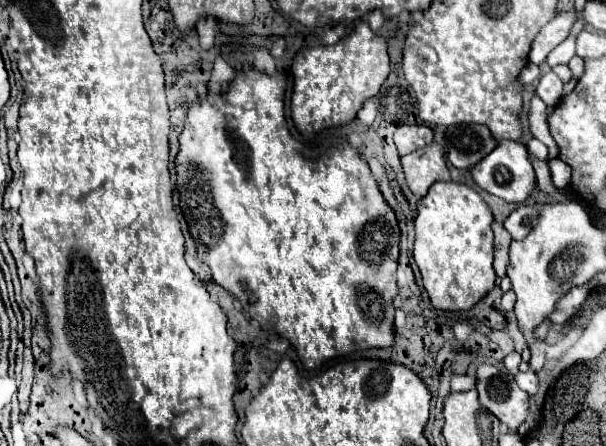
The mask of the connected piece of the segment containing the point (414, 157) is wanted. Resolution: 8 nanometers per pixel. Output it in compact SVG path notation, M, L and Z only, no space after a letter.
M431 142L407 156L401 158L403 172L407 178L407 184L411 192L419 198L423 198L433 182L449 180L449 168L445 162L443 146L437 142Z

